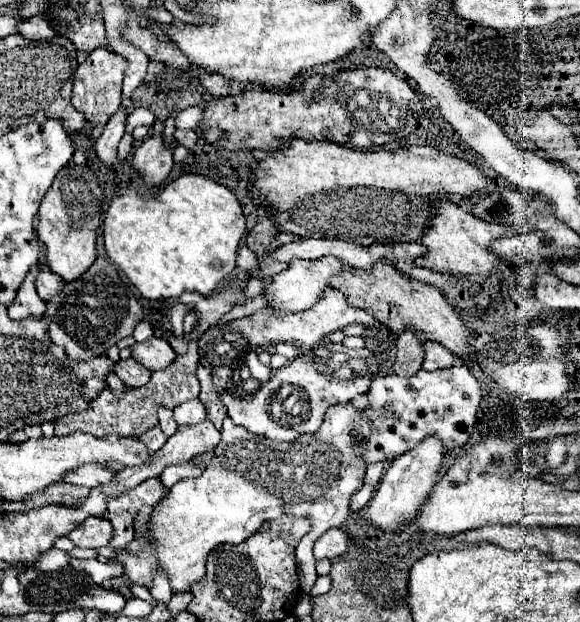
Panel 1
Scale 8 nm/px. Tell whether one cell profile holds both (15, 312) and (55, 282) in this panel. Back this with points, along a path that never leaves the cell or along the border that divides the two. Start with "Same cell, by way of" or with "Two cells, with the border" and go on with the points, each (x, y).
Two cells, with the border (40, 268), (34, 284), (35, 289), (38, 291), (38, 296), (40, 296), (42, 300), (46, 301)

